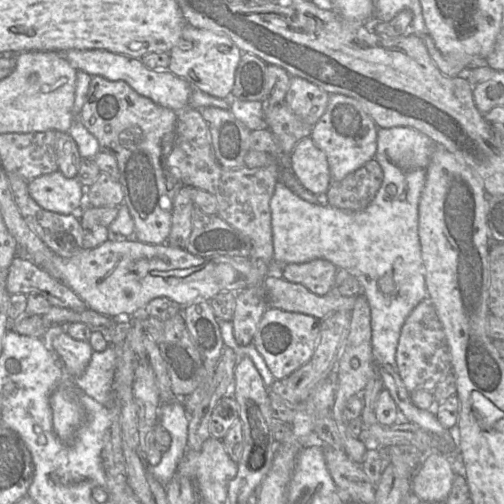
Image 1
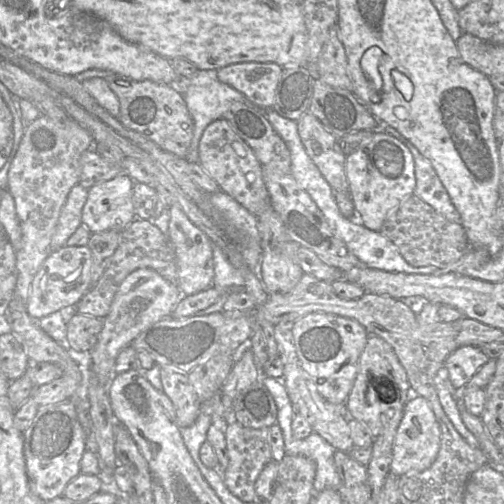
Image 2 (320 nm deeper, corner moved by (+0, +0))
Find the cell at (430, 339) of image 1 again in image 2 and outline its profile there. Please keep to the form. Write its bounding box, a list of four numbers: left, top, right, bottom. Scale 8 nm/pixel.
[444,346,490,389]

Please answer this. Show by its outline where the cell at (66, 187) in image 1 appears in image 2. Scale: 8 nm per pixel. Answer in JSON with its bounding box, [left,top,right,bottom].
[82,173,136,232]

